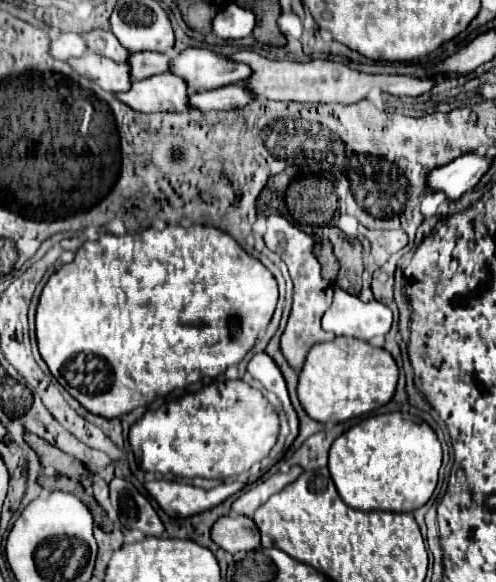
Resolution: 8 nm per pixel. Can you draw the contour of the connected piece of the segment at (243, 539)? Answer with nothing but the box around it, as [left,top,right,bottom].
[211,515,261,553]

